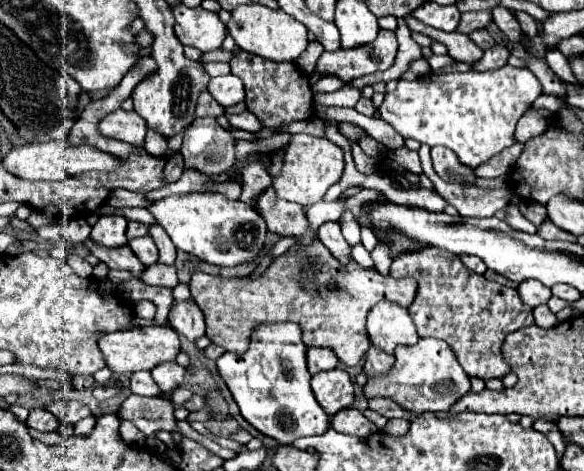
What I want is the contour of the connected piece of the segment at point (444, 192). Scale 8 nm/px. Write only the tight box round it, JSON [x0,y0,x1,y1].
[418,146,512,218]

